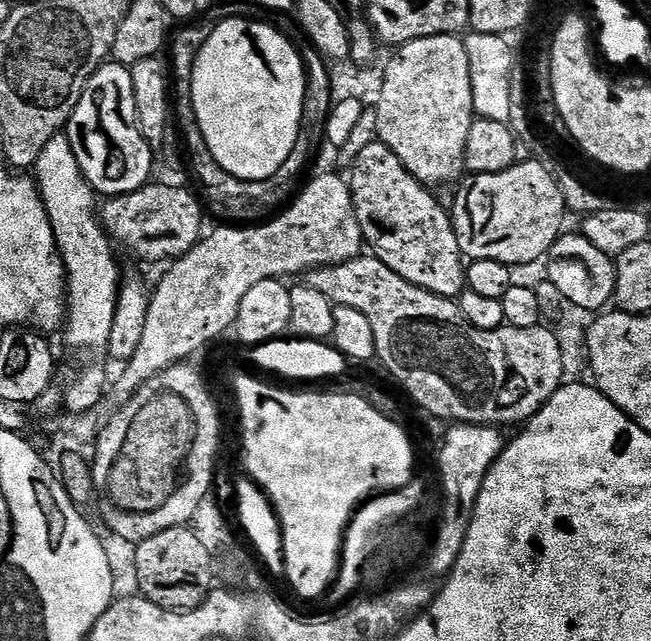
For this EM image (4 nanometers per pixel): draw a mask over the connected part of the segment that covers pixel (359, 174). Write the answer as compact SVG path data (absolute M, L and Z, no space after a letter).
M372 143L350 165L352 201L358 218L358 226L364 235L364 243L394 274L406 278L414 286L427 292L449 298L459 297L466 288L466 260L458 246L456 231L452 225L449 209L444 208L431 196L429 185L420 184L398 162L396 155L382 143Z

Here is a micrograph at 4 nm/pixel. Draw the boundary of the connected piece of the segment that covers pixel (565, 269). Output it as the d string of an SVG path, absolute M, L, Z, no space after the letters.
M561 234L552 243L546 257L547 264L546 279L558 286L559 293L569 305L572 303L576 308L585 308L591 314L596 314L607 309L604 308L607 304L613 303L616 295L615 259L602 254L602 250L598 250L598 246L594 246L594 242L590 242L584 235Z

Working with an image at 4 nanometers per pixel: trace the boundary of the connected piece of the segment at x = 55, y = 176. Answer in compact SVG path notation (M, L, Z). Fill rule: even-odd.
M61 134L46 142L46 150L42 150L34 169L34 179L64 263L68 344L72 348L107 349L122 273L112 253L113 241L100 222L98 193L82 174L82 166L78 166L74 146L70 146L67 135Z

